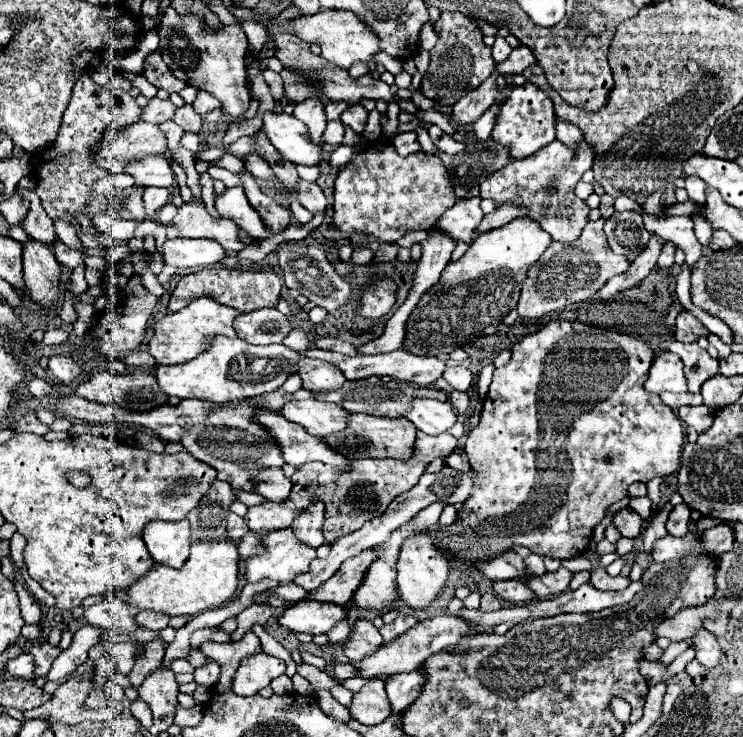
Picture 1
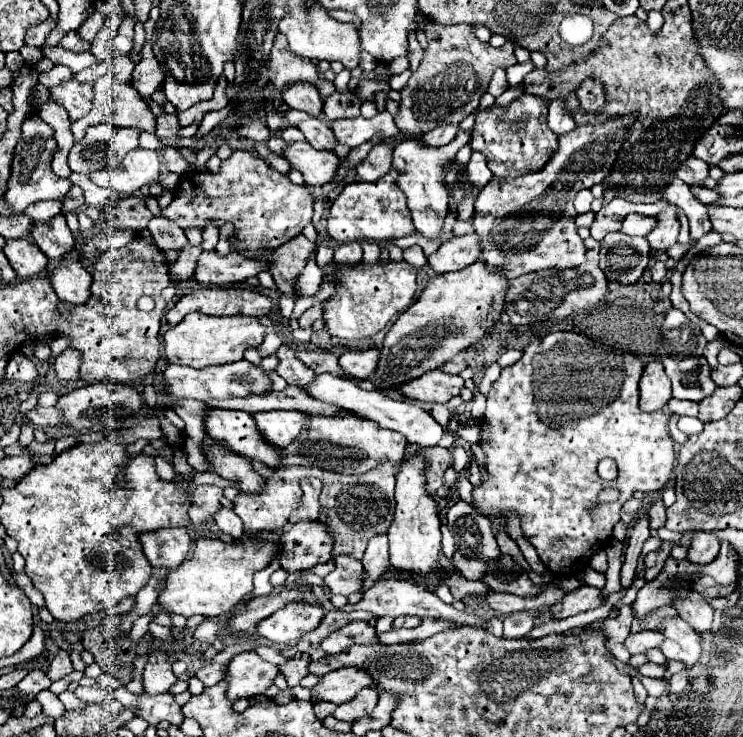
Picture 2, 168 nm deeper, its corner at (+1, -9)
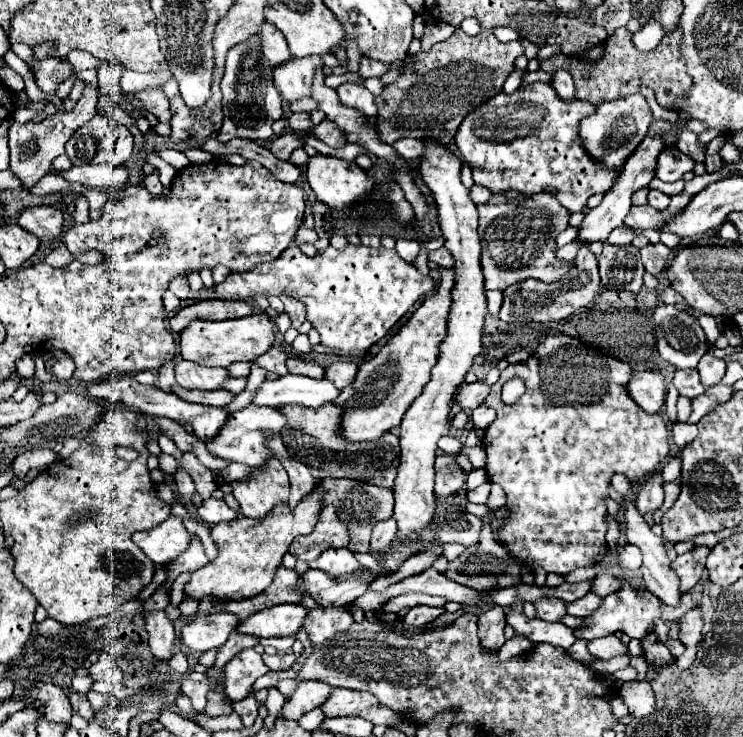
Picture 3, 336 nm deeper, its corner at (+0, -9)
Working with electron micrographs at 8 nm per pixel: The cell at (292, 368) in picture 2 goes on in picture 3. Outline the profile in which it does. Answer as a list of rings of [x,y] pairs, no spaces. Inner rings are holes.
[[[270,348],[266,354],[258,356],[258,358],[252,360],[252,362],[258,364],[258,366],[262,366],[262,368],[268,370],[268,372],[278,374],[278,376],[288,374],[288,370],[286,370],[286,354],[284,354],[282,350],[278,350],[278,348]]]

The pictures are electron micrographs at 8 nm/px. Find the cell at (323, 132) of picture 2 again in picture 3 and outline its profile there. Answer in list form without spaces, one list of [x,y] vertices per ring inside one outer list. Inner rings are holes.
[[[292,112],[288,116],[288,126],[294,132],[310,132],[312,130],[312,122],[310,122],[310,114],[308,112]]]

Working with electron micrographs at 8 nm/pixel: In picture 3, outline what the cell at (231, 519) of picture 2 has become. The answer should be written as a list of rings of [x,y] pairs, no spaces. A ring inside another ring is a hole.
[[[216,498],[202,500],[202,504],[196,508],[196,514],[198,514],[200,520],[204,520],[210,526],[214,526],[218,522],[228,522],[228,520],[234,520],[236,516],[240,516],[238,512],[234,512],[232,508],[228,508],[226,502],[216,500]]]

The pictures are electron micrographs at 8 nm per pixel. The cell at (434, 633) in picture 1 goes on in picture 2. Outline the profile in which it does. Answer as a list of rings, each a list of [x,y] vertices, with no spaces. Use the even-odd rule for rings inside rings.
[[[345,666],[321,678],[321,682],[313,688],[313,702],[329,700],[335,704],[343,704],[355,698],[355,694],[367,686],[377,688],[375,680],[365,670],[359,670],[355,666]]]

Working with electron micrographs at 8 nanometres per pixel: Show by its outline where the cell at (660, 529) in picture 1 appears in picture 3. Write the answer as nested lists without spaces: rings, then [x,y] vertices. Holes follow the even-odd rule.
[[[676,478],[676,480],[672,480],[672,482],[664,482],[664,492],[666,492],[664,504],[662,504],[660,510],[656,510],[656,514],[654,514],[654,522],[656,522],[656,524],[660,524],[662,514],[676,502],[676,498],[678,498],[678,494],[680,494],[680,478]]]

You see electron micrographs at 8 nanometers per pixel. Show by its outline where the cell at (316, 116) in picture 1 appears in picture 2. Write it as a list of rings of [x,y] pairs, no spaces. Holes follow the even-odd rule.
[[[295,82],[283,92],[283,102],[289,108],[307,112],[309,116],[321,116],[323,112],[323,98],[319,96],[317,88],[309,82]]]

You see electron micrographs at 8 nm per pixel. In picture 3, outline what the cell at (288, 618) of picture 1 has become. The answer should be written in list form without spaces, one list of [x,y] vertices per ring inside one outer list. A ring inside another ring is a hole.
[[[278,604],[266,610],[260,610],[240,622],[236,632],[250,634],[258,638],[270,636],[294,636],[302,626],[308,610],[300,604]]]

